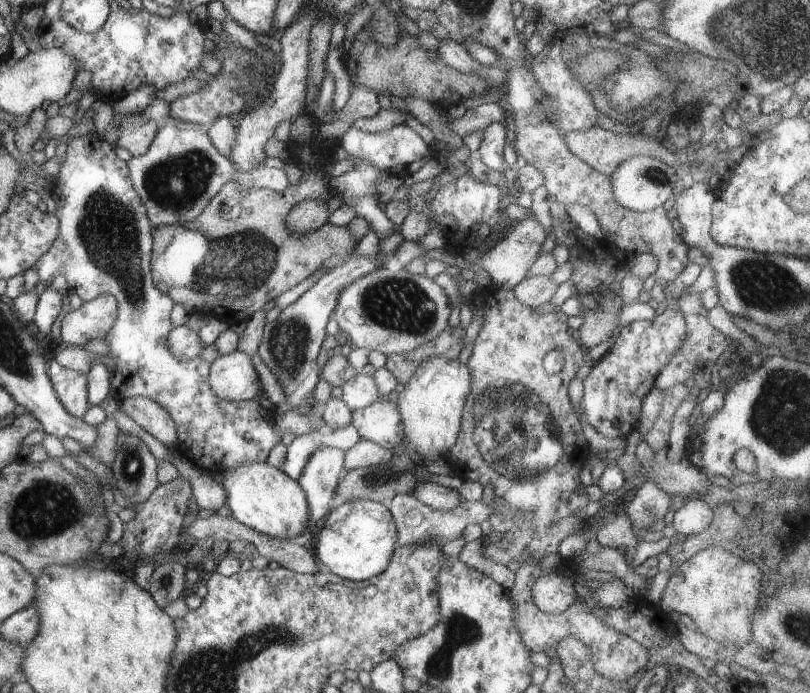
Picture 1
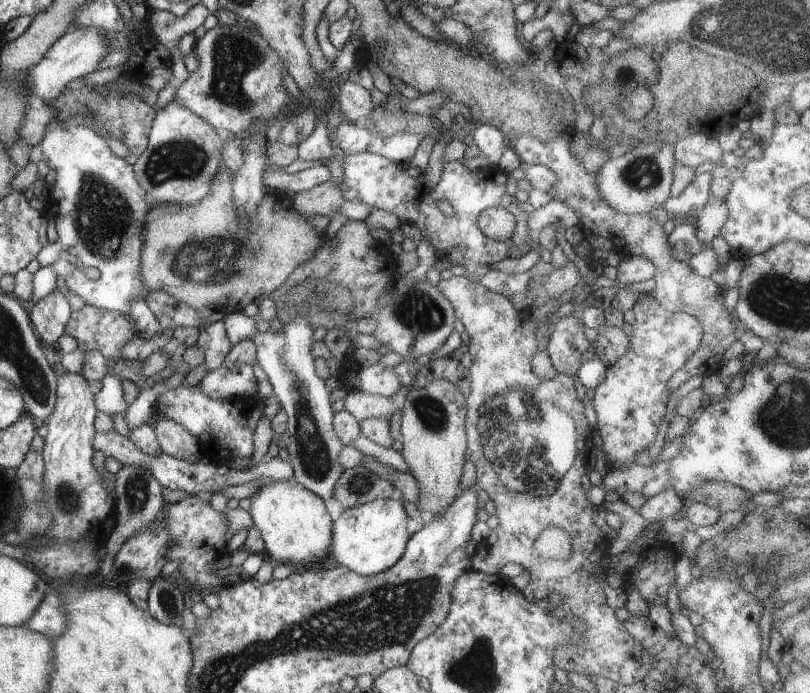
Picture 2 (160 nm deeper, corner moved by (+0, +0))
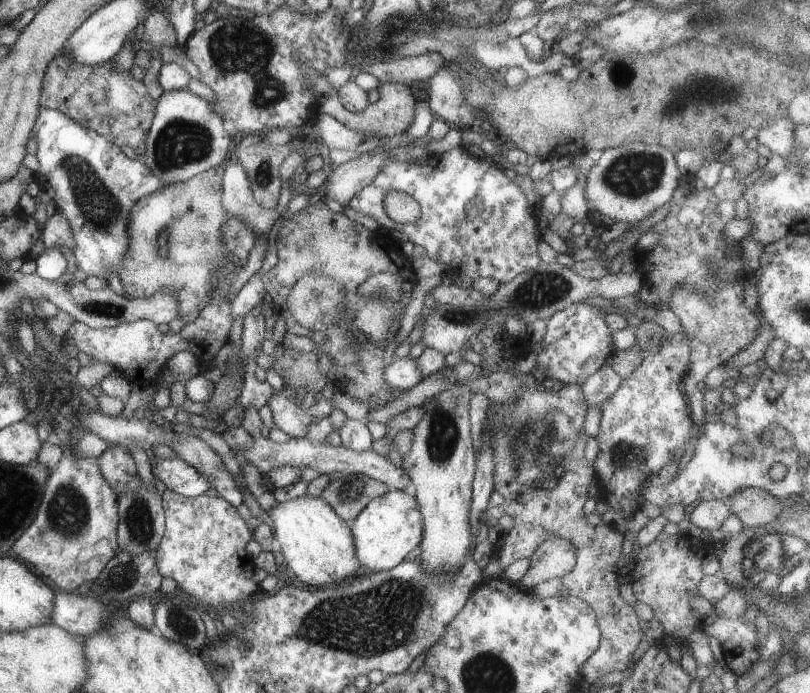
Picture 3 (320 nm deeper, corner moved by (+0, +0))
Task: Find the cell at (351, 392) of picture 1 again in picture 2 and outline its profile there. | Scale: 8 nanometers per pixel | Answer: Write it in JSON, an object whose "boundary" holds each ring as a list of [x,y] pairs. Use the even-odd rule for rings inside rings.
{"boundary":[[[375,363],[370,367],[364,367],[359,370],[358,378],[359,388],[356,390],[370,393],[371,395],[391,397],[403,386],[395,368],[383,366],[380,363]]]}

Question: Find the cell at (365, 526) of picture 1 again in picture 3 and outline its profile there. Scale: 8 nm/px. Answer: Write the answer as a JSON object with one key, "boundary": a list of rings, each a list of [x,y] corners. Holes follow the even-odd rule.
{"boundary":[[[392,490],[374,498],[349,526],[354,538],[354,552],[366,572],[391,570],[417,552],[422,541],[422,514],[414,496]]]}

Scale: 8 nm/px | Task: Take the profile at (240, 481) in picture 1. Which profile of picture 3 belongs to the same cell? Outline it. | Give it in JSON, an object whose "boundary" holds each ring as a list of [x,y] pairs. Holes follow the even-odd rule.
{"boundary":[[[300,496],[300,498],[286,502],[276,503],[268,500],[266,502],[272,503],[268,516],[272,520],[273,534],[278,540],[280,552],[284,557],[283,568],[291,572],[301,583],[310,587],[330,586],[330,584],[338,584],[338,582],[364,571],[356,558],[356,552],[354,552],[354,538],[352,538],[350,527],[334,513],[333,508],[321,497]]]}

